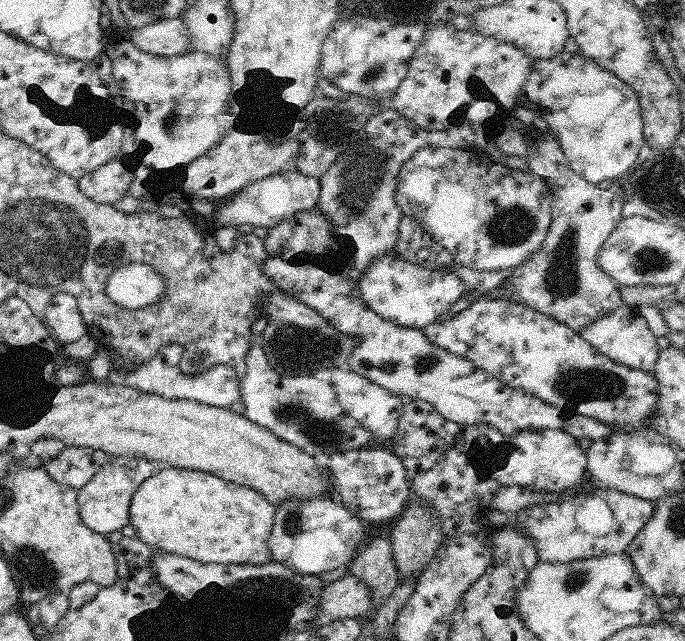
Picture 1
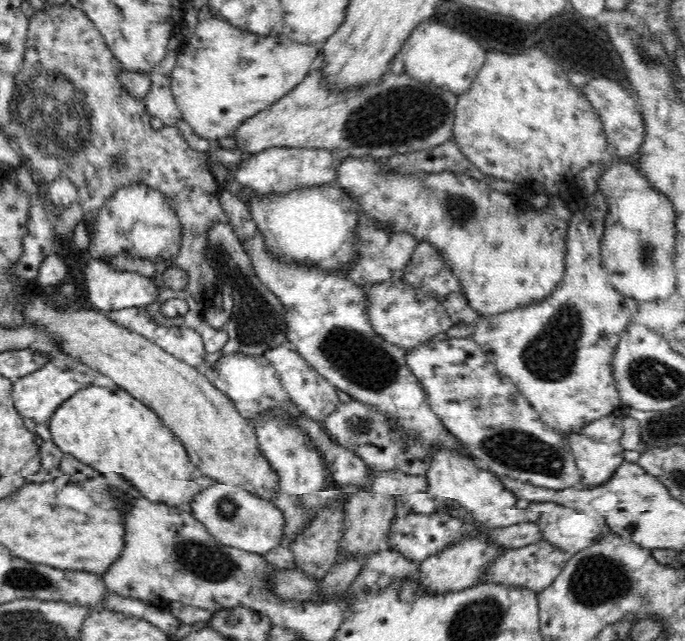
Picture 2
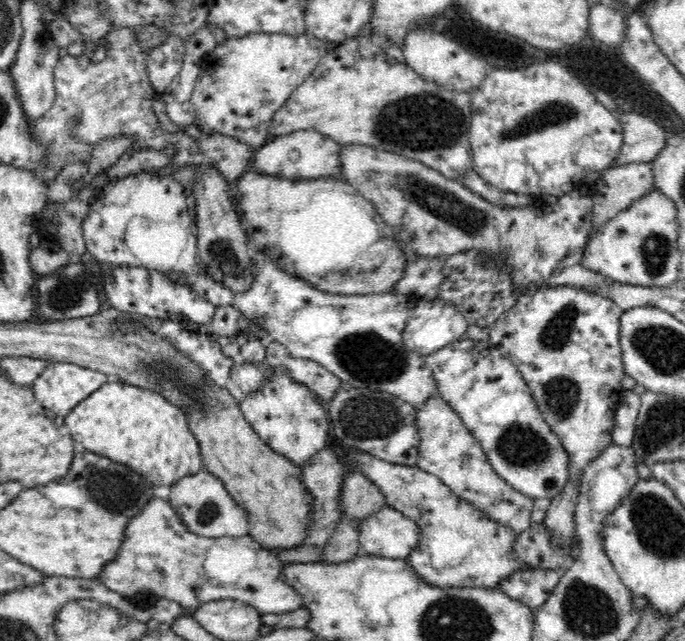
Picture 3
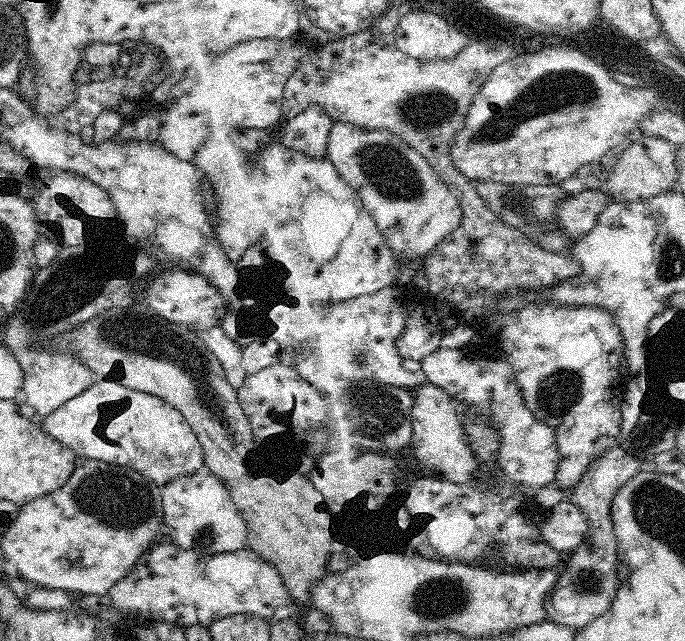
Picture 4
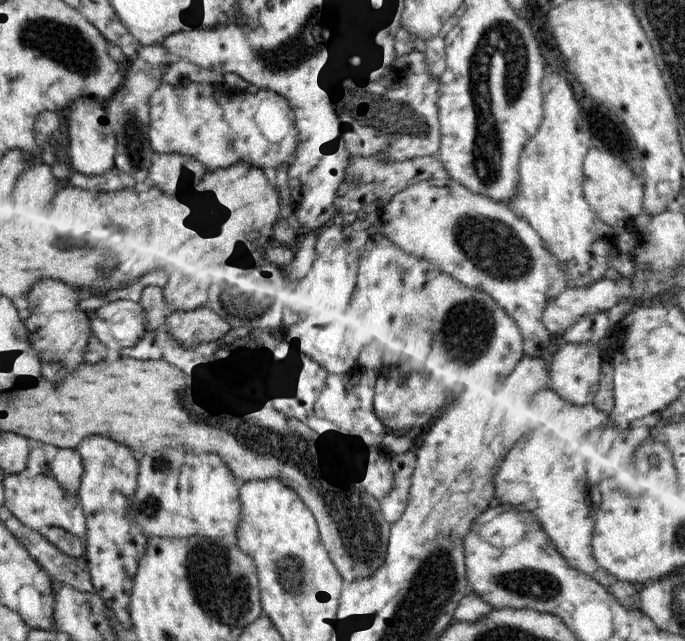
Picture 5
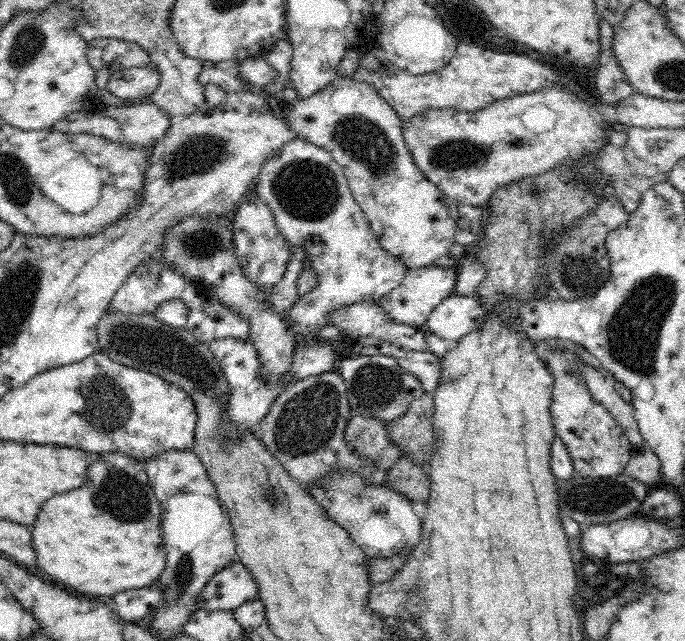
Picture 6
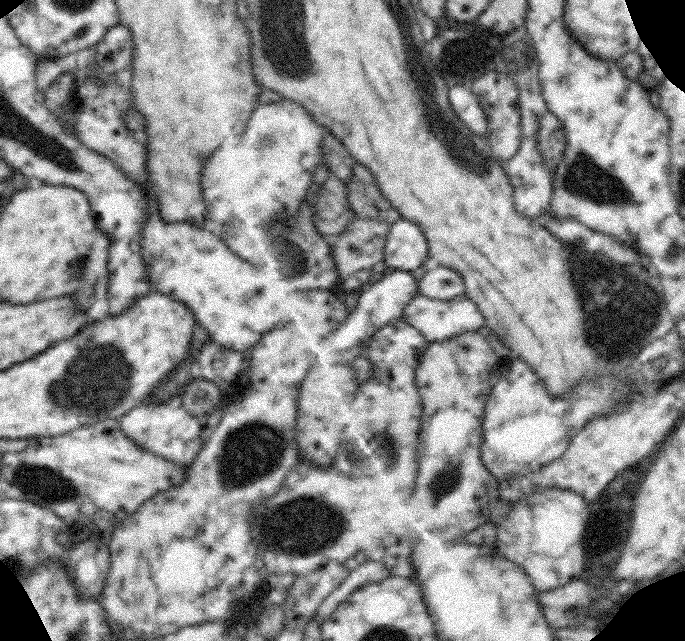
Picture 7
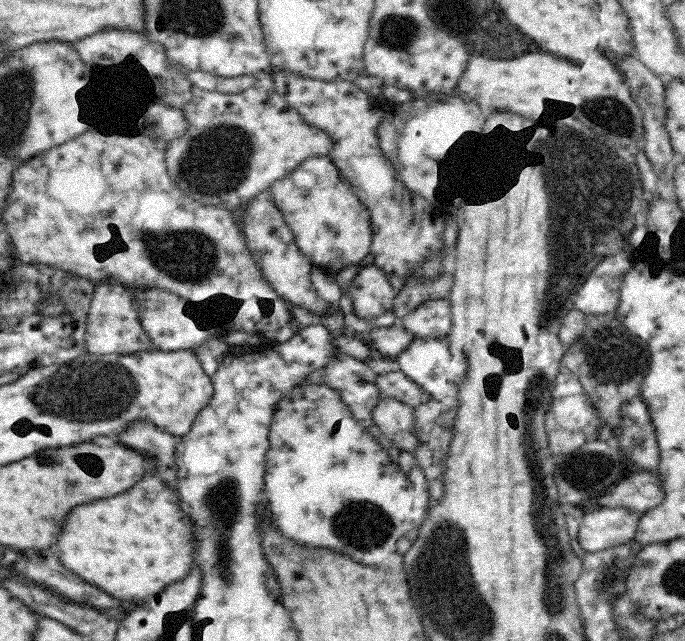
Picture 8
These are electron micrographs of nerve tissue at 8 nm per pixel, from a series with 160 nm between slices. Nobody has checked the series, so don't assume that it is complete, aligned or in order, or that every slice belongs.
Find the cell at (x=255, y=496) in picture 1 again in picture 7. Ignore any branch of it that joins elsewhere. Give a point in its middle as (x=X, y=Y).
(x=104, y=369)

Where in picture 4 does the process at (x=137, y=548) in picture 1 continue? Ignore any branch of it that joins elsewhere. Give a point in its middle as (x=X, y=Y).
(x=123, y=517)

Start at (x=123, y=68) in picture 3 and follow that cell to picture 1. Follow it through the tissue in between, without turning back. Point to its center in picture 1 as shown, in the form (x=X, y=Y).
(x=44, y=237)

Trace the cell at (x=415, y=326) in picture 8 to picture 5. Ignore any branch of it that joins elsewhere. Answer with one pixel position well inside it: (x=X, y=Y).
(x=300, y=38)

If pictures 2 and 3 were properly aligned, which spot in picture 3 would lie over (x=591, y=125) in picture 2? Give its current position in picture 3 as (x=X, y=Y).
(x=602, y=134)

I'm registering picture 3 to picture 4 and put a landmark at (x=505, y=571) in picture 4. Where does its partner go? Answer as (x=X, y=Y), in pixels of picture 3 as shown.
(x=506, y=588)

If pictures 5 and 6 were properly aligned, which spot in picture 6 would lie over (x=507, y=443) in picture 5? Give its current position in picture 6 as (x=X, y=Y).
(x=176, y=156)

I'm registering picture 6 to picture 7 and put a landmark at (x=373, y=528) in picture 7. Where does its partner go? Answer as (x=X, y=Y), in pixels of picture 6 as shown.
(x=269, y=106)

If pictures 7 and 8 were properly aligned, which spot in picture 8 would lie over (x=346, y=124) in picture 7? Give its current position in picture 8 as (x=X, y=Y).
(x=449, y=484)

